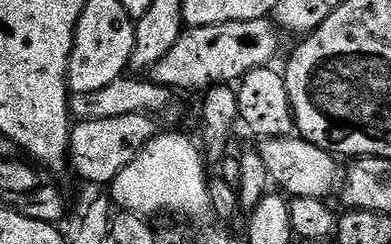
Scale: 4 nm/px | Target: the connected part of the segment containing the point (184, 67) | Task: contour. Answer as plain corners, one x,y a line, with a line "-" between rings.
267,18
187,28
181,38
177,38
173,50
150,69
149,76
166,88
199,94
214,84
238,82
249,70
268,67
279,52
279,39
279,29

